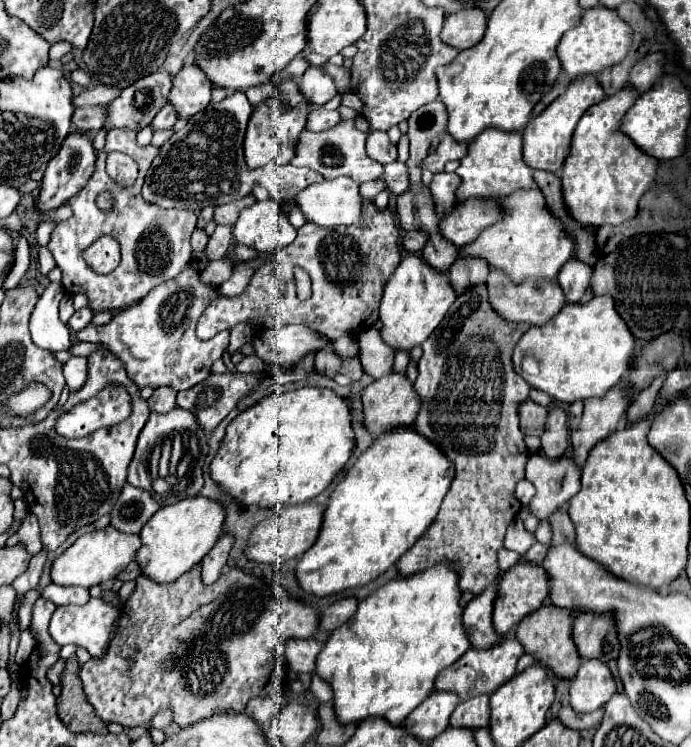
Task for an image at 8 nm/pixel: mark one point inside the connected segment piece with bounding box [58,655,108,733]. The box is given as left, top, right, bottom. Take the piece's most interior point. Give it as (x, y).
(78, 714)

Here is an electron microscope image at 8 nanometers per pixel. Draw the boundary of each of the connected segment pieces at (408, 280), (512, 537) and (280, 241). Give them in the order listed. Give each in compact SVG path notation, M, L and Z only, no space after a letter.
M408 253L402 257L398 269L384 287L384 297L380 303L380 337L394 351L412 351L416 345L422 345L426 337L438 327L438 323L448 313L454 303L456 293L450 287L448 273L438 273L418 255Z
M516 519L516 521L510 525L508 533L506 533L504 547L506 547L506 549L512 549L512 551L516 551L516 553L520 553L520 555L524 555L534 541L536 541L534 535L524 529L524 525L522 525L520 519Z
M274 199L258 201L244 209L234 225L234 241L258 253L278 251L296 239L296 229L280 213Z

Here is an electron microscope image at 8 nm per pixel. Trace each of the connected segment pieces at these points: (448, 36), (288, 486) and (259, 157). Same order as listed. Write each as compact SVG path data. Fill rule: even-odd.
M460 9L444 19L442 43L462 51L476 45L486 31L486 13L482 9Z
M304 387L280 395L272 393L240 413L226 427L226 437L210 463L210 477L244 507L280 509L282 505L306 503L320 495L348 463L352 449L354 431L350 425L350 407L344 397L320 387Z
M286 79L278 81L274 97L270 97L266 103L258 105L248 121L246 137L244 137L244 155L248 169L258 169L268 163L290 163L294 157L294 145L298 141L300 131L306 125L306 117L310 113L310 103L300 95L296 81ZM282 87L286 87L286 101L282 99Z

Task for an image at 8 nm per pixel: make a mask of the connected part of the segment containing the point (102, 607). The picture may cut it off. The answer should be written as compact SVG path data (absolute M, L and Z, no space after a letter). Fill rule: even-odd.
M90 599L84 607L58 607L52 615L50 621L50 637L58 643L58 645L76 645L76 647L84 647L88 649L90 655L100 657L104 645L110 643L110 639L116 633L116 623L118 623L118 609L104 603L102 599Z

